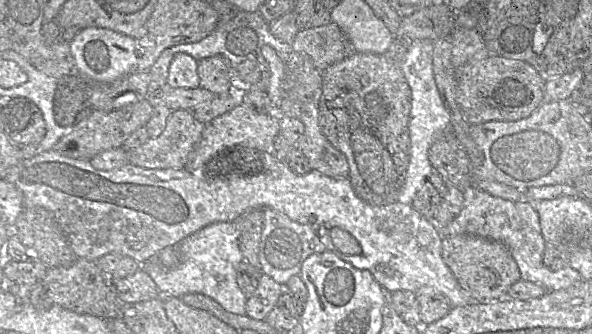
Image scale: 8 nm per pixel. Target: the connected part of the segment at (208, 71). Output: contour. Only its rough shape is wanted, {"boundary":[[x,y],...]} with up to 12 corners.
{"boundary":[[228,60],[198,61],[199,87],[215,95],[234,93]]}

